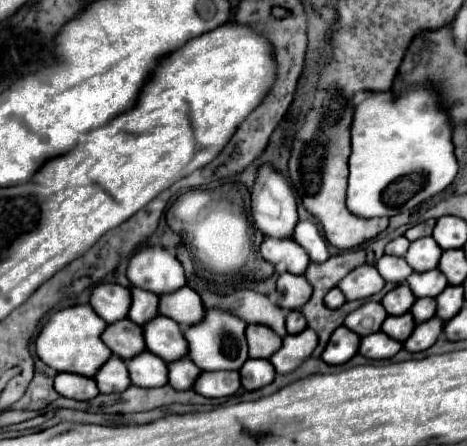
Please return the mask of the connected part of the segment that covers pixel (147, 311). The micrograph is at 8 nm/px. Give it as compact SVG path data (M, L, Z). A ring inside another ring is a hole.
M131 285L131 307L127 317L139 325L145 325L149 319L155 317L157 303L159 303L159 297L155 293L147 293L145 289Z

